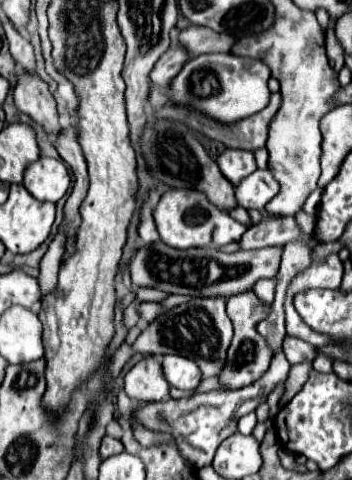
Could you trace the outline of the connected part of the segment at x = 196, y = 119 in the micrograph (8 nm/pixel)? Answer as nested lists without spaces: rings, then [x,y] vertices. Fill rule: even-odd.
[[[276,92],[276,94],[272,94],[270,104],[268,104],[264,110],[260,110],[258,114],[254,114],[254,116],[250,116],[250,118],[246,118],[246,120],[240,120],[240,122],[236,122],[236,124],[220,124],[220,122],[214,122],[212,118],[208,118],[208,116],[204,116],[204,114],[200,114],[200,112],[194,112],[194,110],[184,108],[184,106],[174,106],[172,102],[170,102],[170,104],[166,104],[166,106],[164,106],[164,108],[162,108],[156,116],[166,116],[166,118],[182,120],[182,122],[184,122],[190,130],[200,132],[200,134],[208,136],[210,140],[222,142],[222,144],[224,144],[224,146],[228,146],[228,148],[240,148],[240,150],[250,150],[250,152],[254,152],[254,150],[258,150],[258,148],[266,146],[270,120],[276,116],[276,110],[280,108],[280,104],[282,104],[282,96]]]

